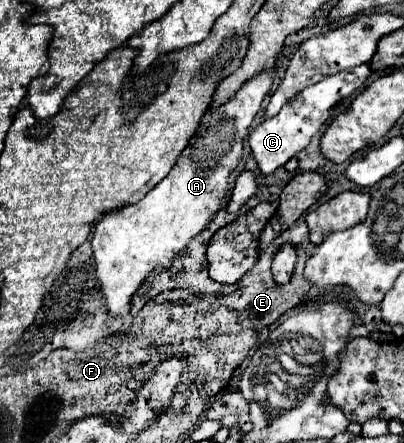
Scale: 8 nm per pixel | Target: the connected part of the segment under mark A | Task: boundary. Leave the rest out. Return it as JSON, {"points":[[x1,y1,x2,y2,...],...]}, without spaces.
{"points":[[272,67,260,71,244,83,244,87,228,103,206,113,200,129,180,153,172,171,144,199,106,213,96,225,96,233,92,237,96,279,112,317,128,315,130,299,142,285,144,277,156,267,168,269,174,257,186,249,190,239,208,227,220,209,222,199,228,195,228,177,238,165,242,141,250,131,262,99,270,91,272,79]]}

